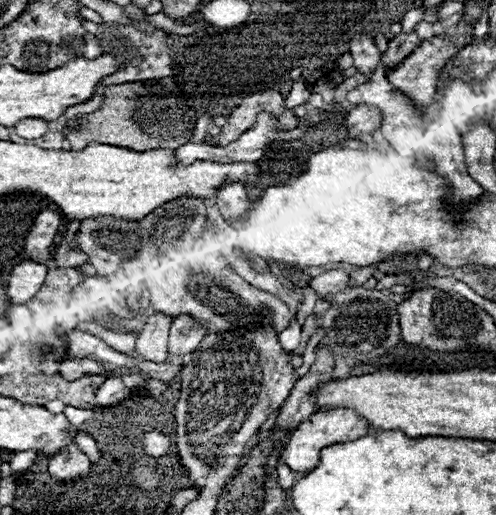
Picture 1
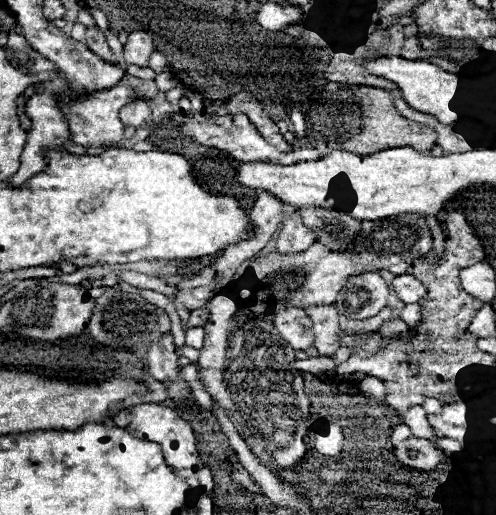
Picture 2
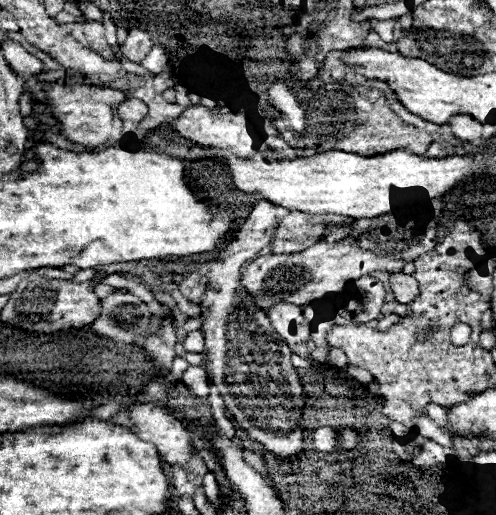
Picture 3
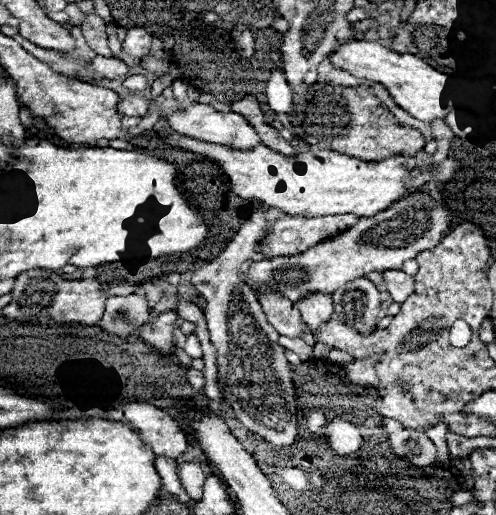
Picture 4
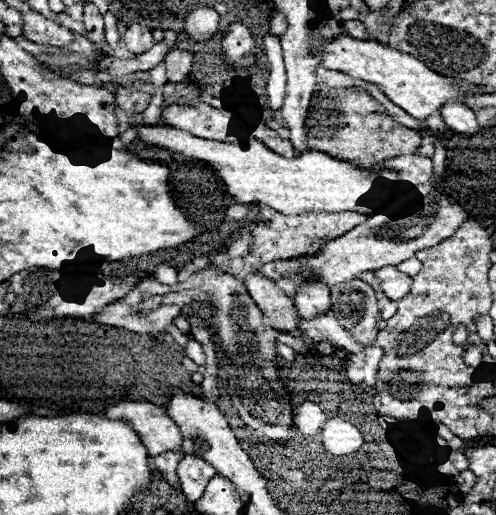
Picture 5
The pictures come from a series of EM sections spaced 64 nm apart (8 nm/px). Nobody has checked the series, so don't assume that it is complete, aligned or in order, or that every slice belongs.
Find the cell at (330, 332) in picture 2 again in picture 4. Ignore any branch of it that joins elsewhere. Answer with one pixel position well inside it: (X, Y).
(316, 310)

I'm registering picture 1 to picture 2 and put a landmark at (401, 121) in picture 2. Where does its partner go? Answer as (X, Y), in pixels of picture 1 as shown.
(103, 117)

